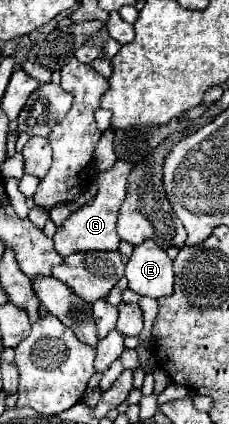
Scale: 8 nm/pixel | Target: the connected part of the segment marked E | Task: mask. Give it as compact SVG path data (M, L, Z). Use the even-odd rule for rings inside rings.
M152 239L134 247L130 261L126 263L128 287L142 297L168 297L174 287L172 259Z

